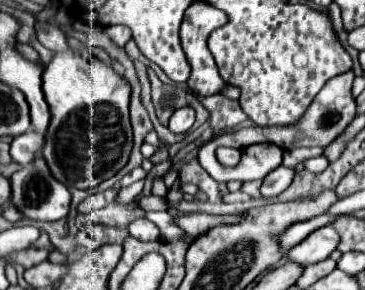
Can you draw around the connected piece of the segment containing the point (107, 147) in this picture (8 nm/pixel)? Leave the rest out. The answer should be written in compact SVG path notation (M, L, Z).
M37 23L35 33L43 47L57 53L43 71L43 93L51 111L43 157L51 175L65 187L95 189L129 161L133 147L129 123L131 87L101 61L89 61L75 55L67 47L65 33L59 27Z

